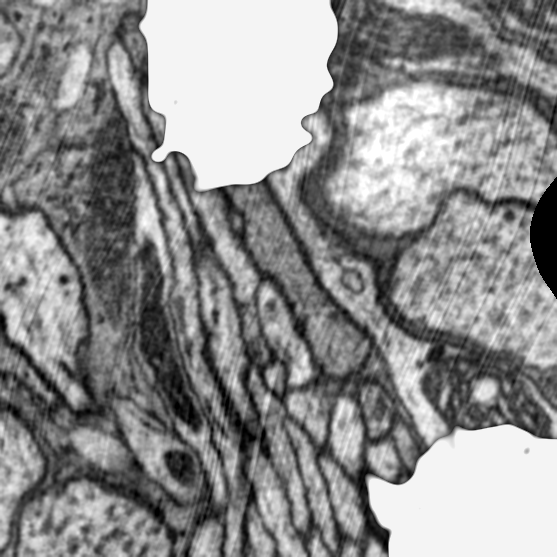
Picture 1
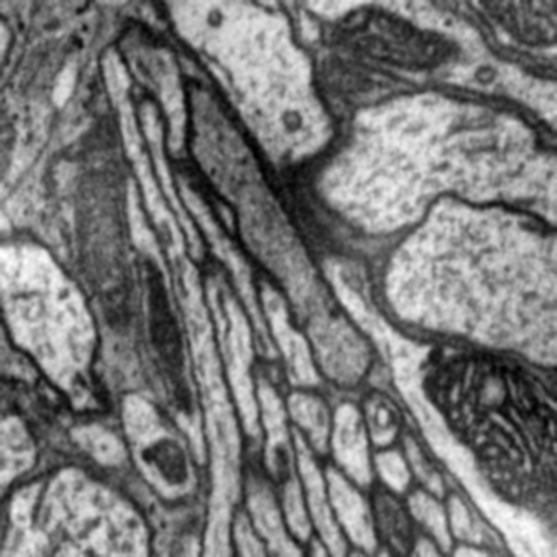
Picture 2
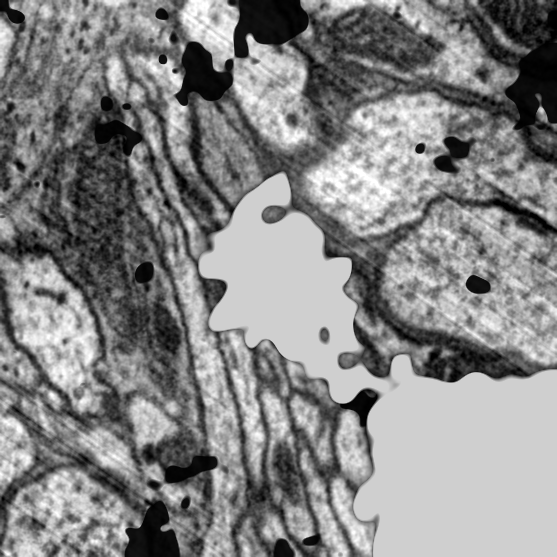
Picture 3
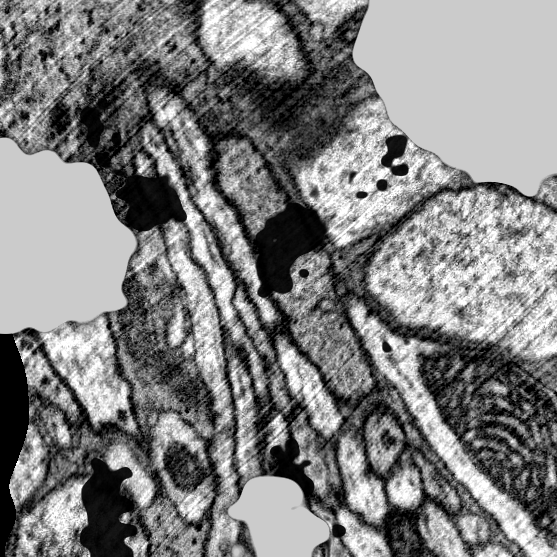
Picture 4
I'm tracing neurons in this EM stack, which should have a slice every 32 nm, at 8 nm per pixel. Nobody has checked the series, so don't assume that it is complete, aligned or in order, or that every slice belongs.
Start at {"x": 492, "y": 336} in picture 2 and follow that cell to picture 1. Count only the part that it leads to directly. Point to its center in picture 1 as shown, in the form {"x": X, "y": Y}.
{"x": 503, "y": 277}

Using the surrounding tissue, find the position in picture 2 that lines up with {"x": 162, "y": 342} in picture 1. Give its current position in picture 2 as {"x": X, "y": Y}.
{"x": 169, "y": 334}

